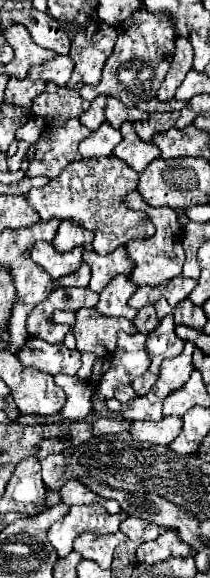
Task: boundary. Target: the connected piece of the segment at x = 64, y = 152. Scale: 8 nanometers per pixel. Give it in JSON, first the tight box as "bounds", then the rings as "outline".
{"bounds":[27,118,91,176],"outline":[[[77,118],[69,120],[65,126],[49,126],[43,130],[39,142],[35,144],[35,158],[27,168],[27,176],[59,176],[63,168],[75,160],[81,160],[77,150],[79,142],[91,134]]]}

